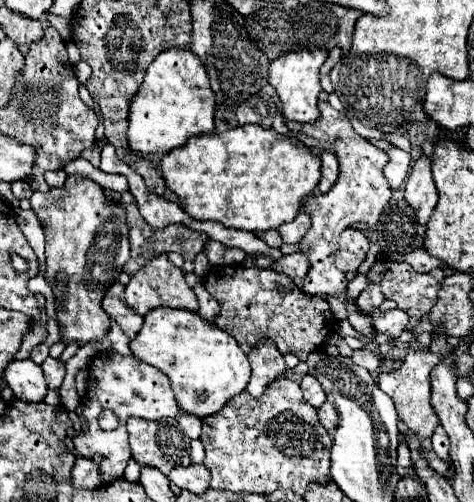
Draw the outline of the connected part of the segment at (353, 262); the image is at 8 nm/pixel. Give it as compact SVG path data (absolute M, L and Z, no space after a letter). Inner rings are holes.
M347 229L341 233L335 265L343 273L356 273L369 251L369 239L359 229Z

